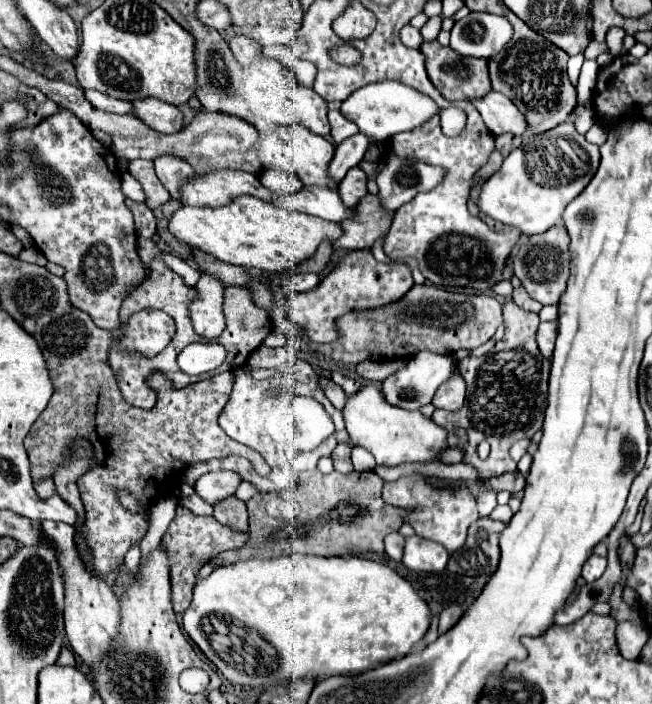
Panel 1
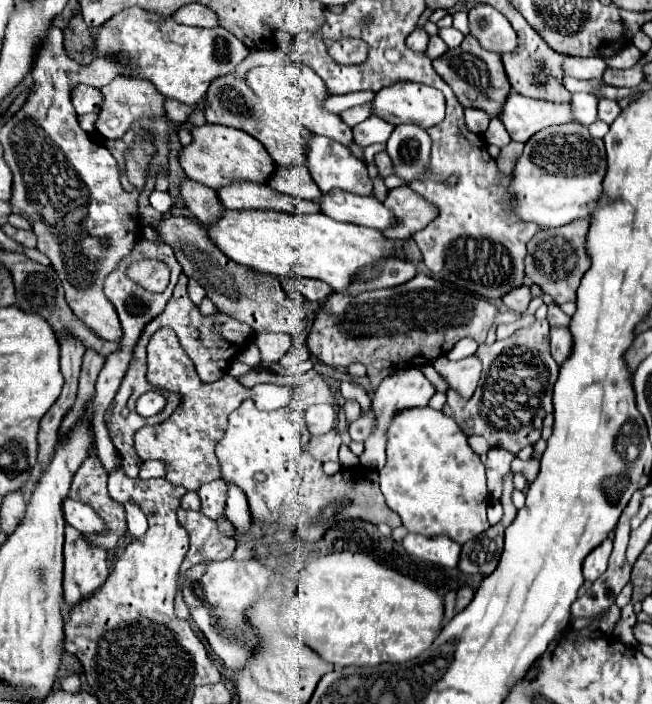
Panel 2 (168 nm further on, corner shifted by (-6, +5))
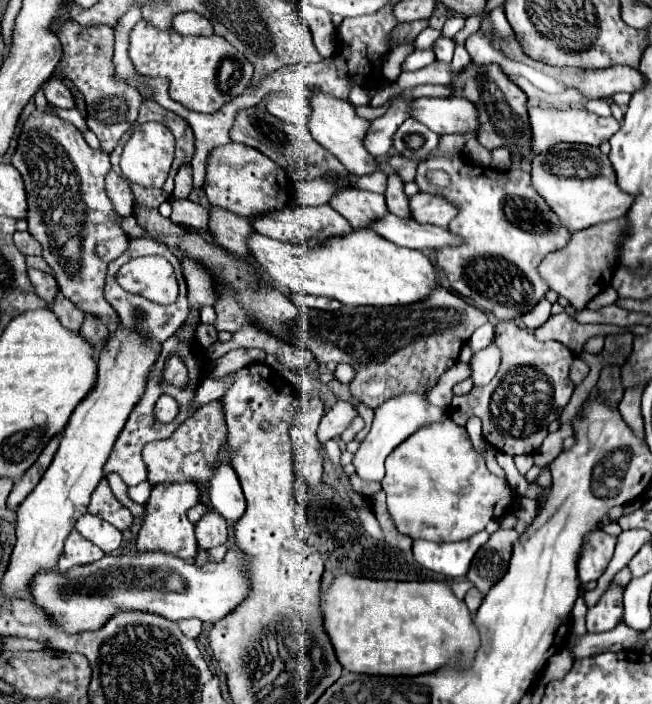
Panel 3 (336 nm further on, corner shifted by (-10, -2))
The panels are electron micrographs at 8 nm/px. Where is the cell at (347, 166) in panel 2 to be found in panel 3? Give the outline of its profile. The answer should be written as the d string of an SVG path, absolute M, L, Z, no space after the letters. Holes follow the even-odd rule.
M327 172L325 180L337 184L337 190L329 200L329 206L335 208L341 216L345 216L353 224L353 228L365 228L371 220L387 214L387 204L383 194L375 194L345 184L337 172Z

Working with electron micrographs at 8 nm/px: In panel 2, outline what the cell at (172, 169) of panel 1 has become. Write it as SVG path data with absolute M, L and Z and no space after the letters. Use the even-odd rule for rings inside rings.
M187 179L181 187L181 197L187 209L201 225L213 225L219 219L219 215L225 213L223 205L217 199L217 193L197 181Z

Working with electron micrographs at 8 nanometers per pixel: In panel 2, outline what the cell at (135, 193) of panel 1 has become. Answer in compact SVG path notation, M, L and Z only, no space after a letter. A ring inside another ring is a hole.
M153 191L149 199L153 209L157 209L159 213L169 213L173 207L173 199L169 197L169 193L163 193L163 191Z

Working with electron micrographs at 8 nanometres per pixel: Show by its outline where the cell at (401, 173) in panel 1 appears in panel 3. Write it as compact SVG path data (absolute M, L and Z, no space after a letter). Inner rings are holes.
M407 118L393 136L393 148L409 160L425 160L439 144L439 134L431 132L413 118Z

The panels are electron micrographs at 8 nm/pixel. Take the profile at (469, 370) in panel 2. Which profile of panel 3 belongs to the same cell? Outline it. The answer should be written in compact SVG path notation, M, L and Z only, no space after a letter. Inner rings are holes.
M487 346L473 354L471 362L471 380L473 386L485 386L491 382L495 372L499 370L499 350L495 346Z

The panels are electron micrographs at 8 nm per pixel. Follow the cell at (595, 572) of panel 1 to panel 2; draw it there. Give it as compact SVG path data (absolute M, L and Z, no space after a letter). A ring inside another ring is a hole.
M611 539L603 541L601 545L597 545L583 561L583 577L589 579L589 581L595 581L599 575L605 573L607 569L607 561L609 561L609 555L611 555L611 549L613 549L613 543Z

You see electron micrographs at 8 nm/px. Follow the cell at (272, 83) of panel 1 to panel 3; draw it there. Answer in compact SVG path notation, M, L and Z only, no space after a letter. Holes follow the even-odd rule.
M311 90L311 120L309 120L309 132L313 138L327 148L337 160L347 168L353 176L363 176L375 172L375 158L365 150L363 138L369 128L369 120L363 120L355 114L355 108L347 100L339 100L331 94L325 94L321 90Z

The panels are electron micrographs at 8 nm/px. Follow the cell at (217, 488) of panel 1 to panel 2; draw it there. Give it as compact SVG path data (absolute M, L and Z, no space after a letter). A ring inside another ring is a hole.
M223 479L211 481L207 485L203 485L197 495L201 499L201 511L205 517L209 519L219 519L223 515L225 509L225 493L227 493L227 483Z

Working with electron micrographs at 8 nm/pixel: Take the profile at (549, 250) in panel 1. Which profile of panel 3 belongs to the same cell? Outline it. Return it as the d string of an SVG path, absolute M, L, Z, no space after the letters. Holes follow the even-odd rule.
M625 218L601 222L595 226L589 226L585 230L573 232L571 240L565 248L549 252L541 264L537 266L539 276L549 284L551 290L555 290L559 296L567 298L569 304L581 312L593 296L597 296L603 288L609 286L613 270L615 270L615 252L617 244L625 230Z

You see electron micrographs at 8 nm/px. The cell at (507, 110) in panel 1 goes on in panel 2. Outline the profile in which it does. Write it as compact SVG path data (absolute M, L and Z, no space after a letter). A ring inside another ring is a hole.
M511 91L499 119L509 131L511 139L521 143L527 143L535 133L551 125L577 123L577 119L573 117L571 103L553 105L549 101L539 101L519 95L515 91Z

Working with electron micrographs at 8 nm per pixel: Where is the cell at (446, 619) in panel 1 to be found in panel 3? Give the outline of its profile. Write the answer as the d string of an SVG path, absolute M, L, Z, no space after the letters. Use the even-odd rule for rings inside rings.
M475 586L469 588L469 592L465 594L465 604L467 604L467 608L469 608L471 614L477 612L477 608L481 606L481 600L483 600L483 594Z

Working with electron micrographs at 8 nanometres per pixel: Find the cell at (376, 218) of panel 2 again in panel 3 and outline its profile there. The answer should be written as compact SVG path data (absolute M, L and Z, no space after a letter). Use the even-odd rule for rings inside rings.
M387 214L379 220L373 220L369 230L377 232L379 236L391 240L397 246L413 248L413 250L435 250L447 244L457 244L459 238L447 228L431 226L431 224L419 224L409 218L399 218L395 214Z

